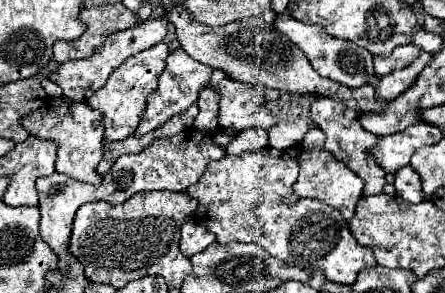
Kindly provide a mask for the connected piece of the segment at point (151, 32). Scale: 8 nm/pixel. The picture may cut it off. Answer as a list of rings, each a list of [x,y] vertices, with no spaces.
[[[163,16],[163,18],[157,18],[157,20],[145,20],[143,24],[127,28],[127,30],[113,32],[113,34],[107,36],[105,44],[97,52],[93,52],[93,56],[83,58],[83,60],[69,60],[69,62],[65,62],[57,70],[57,76],[49,76],[49,80],[53,80],[55,84],[59,84],[63,88],[63,92],[65,92],[67,98],[71,98],[75,102],[87,102],[89,96],[93,96],[93,92],[97,92],[107,82],[109,74],[115,68],[119,68],[129,56],[133,56],[137,52],[143,52],[143,50],[159,44],[167,36],[167,30],[169,30],[169,22]]]

